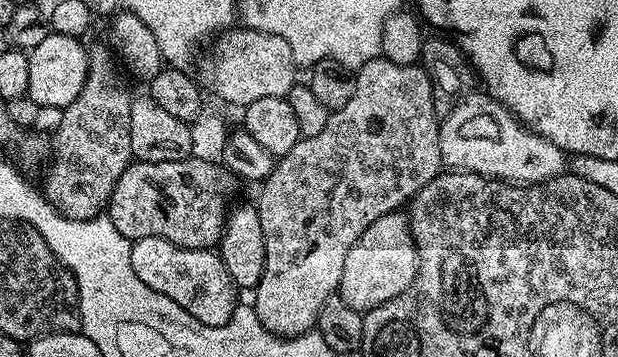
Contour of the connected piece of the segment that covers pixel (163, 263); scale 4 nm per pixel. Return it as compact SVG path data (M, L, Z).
M148 237L133 242L131 267L135 267L135 275L139 275L151 291L175 299L183 311L195 315L195 319L204 325L219 327L227 324L239 304L238 286L233 284L227 267L213 249L181 249L167 239Z

